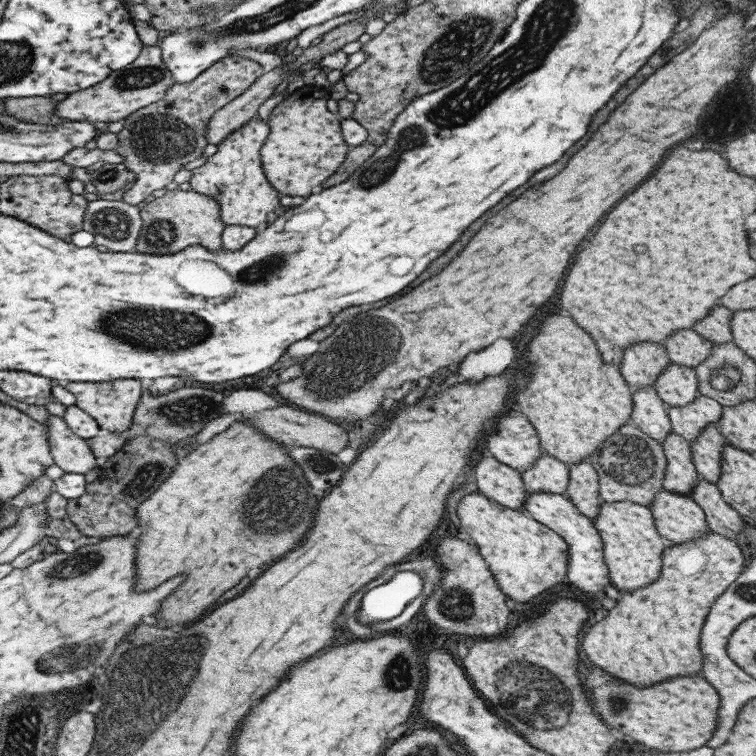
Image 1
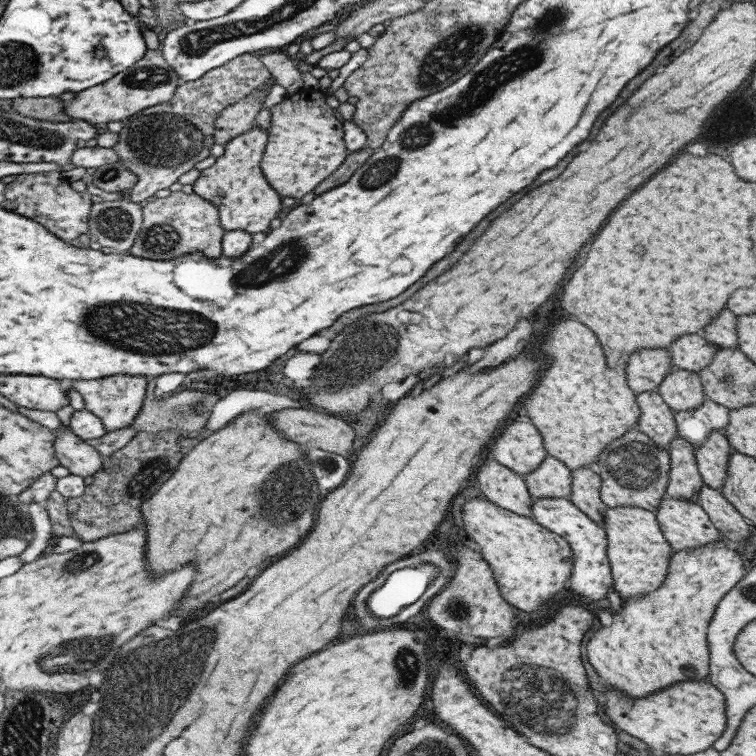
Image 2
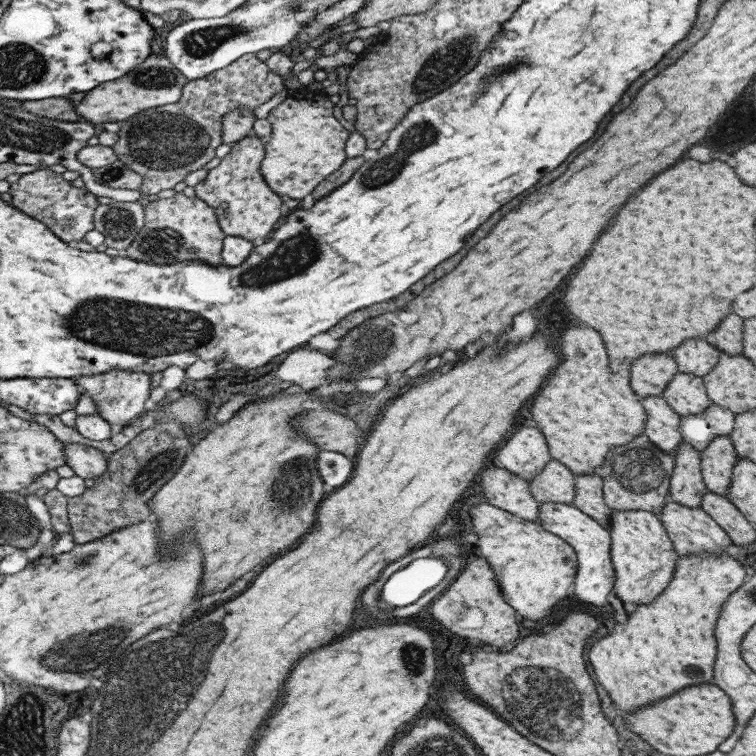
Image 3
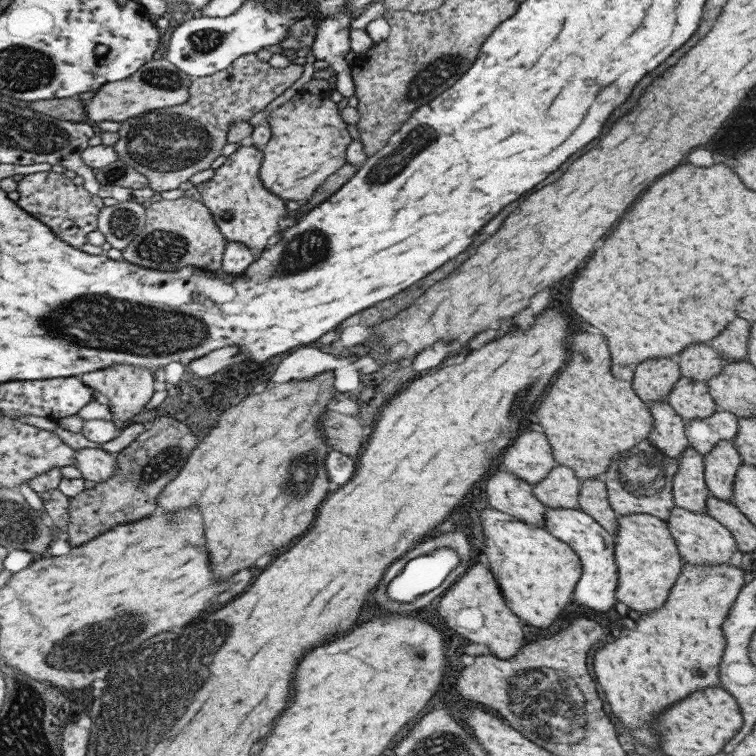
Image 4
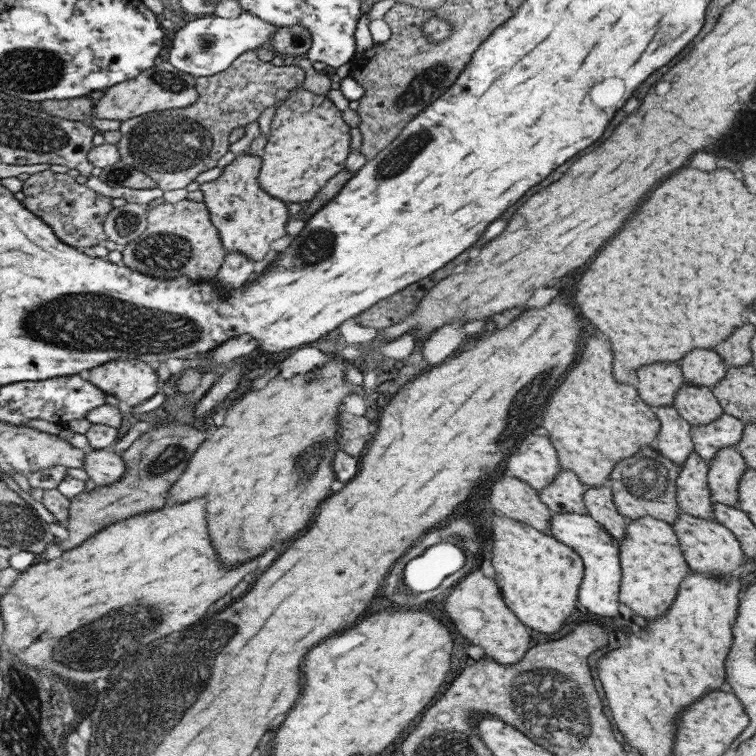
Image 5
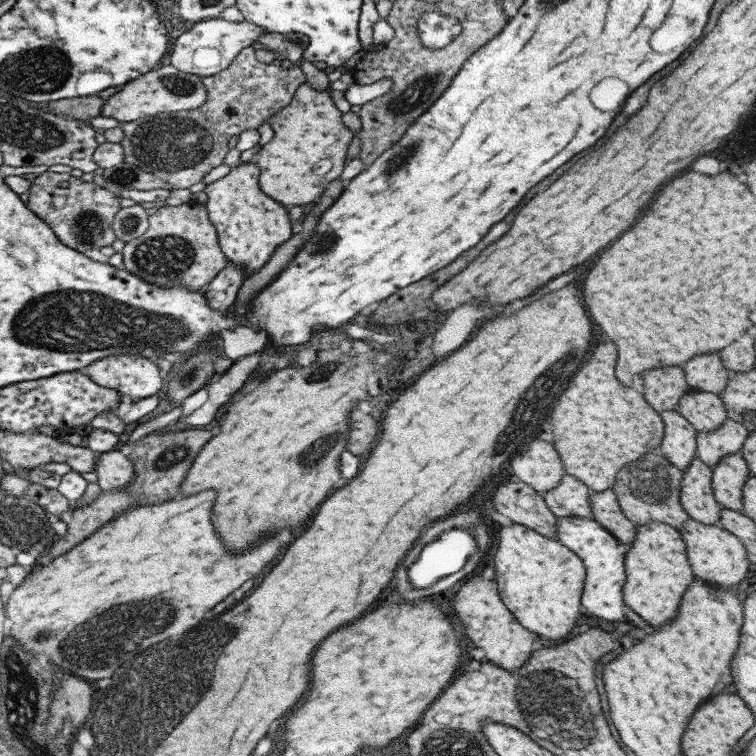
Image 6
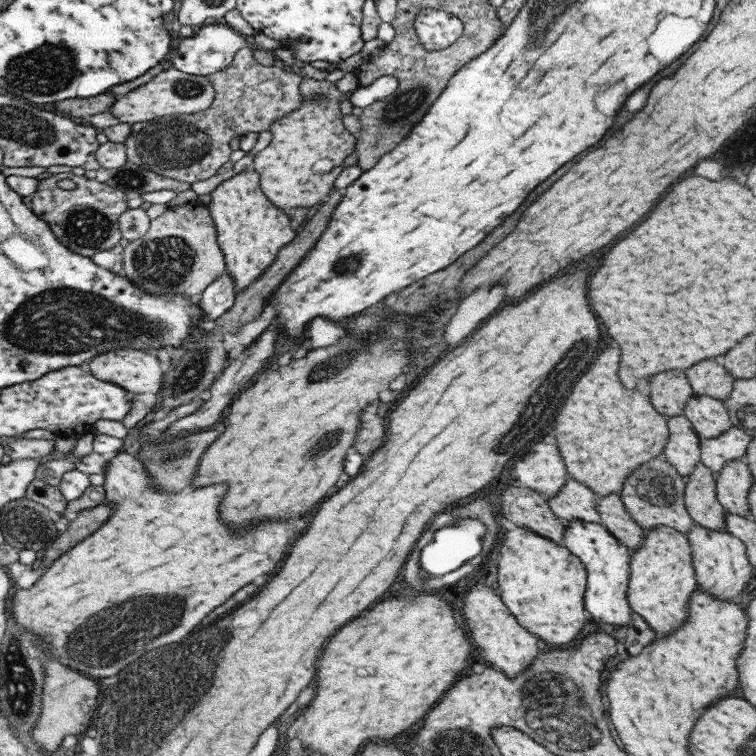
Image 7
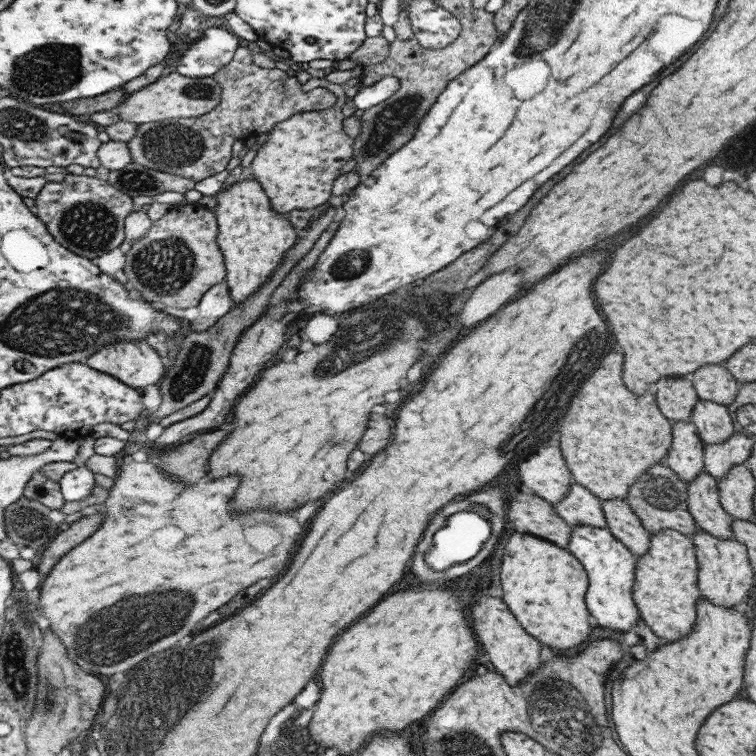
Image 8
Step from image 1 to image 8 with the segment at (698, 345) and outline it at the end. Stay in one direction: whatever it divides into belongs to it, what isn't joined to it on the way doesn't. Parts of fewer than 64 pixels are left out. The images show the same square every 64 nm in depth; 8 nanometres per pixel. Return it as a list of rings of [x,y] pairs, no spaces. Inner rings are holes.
[[[707,366],[699,368],[699,372],[693,372],[693,388],[699,399],[727,407],[737,396],[739,382],[721,366]]]

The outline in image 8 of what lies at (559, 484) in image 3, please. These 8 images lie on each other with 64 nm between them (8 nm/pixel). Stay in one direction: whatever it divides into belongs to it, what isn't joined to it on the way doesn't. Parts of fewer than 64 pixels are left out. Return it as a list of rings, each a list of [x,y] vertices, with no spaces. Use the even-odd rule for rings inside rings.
[[[573,482],[565,498],[559,501],[558,504],[553,505],[553,510],[568,525],[606,527],[605,517],[601,512],[601,500],[593,496],[587,488]]]

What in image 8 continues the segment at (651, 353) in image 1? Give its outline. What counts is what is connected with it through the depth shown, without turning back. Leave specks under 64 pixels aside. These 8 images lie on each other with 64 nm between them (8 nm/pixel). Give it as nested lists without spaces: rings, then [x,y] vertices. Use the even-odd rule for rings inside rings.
[[[669,378],[669,380],[659,380],[659,384],[655,386],[657,386],[655,400],[663,416],[671,422],[675,420],[689,422],[691,410],[699,399],[691,382],[683,378]]]

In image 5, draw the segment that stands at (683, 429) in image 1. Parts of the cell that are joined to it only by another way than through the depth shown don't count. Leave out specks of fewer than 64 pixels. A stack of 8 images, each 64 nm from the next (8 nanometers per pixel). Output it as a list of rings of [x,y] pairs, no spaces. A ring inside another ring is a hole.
[[[722,413],[717,420],[705,426],[690,426],[689,437],[694,452],[704,461],[709,461],[721,448],[735,447],[741,440],[743,424],[729,414]]]

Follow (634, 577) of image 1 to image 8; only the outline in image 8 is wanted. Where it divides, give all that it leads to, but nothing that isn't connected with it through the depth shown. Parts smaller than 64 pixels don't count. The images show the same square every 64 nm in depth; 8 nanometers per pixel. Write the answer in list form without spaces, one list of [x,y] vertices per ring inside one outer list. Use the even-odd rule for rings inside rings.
[[[675,530],[650,534],[649,548],[643,556],[636,556],[631,597],[644,624],[663,642],[675,642],[691,632],[697,616],[695,604],[701,597],[696,576],[697,559],[691,538]]]

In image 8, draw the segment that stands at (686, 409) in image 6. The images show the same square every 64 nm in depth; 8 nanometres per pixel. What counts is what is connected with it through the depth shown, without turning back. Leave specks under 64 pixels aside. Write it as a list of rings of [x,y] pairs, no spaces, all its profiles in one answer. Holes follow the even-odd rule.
[[[698,399],[689,418],[704,445],[721,444],[735,431],[727,408],[709,400]]]

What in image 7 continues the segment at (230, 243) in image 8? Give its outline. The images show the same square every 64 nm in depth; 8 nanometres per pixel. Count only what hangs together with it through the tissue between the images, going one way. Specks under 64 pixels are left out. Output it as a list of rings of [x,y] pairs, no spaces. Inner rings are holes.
[[[255,170],[229,174],[209,195],[207,210],[215,225],[216,242],[223,254],[226,272],[233,278],[233,291],[237,295],[267,270],[279,250],[295,239],[296,232],[289,226],[289,213],[273,206],[261,192]]]

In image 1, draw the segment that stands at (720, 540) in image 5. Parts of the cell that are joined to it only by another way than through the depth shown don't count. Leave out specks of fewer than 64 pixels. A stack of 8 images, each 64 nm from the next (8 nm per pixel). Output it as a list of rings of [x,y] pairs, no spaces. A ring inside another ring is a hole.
[[[662,489],[659,490],[647,508],[651,511],[657,533],[670,545],[683,544],[683,542],[703,538],[707,532],[711,531],[705,523],[703,509],[699,508],[699,505],[687,495],[670,494],[667,490]]]

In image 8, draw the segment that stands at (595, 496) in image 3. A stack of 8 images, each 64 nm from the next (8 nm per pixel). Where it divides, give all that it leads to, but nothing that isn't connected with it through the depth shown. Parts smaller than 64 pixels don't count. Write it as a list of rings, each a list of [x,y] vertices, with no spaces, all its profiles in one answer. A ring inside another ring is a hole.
[[[611,498],[601,501],[600,504],[610,533],[628,548],[631,554],[643,556],[649,548],[650,533],[643,528],[639,517],[631,511],[625,500]]]

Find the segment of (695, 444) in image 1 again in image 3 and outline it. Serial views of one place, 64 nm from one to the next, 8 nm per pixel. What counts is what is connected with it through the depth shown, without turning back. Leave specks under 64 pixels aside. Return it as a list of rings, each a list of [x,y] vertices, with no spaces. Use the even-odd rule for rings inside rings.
[[[715,436],[710,444],[699,452],[699,468],[708,492],[719,497],[727,495],[731,468],[738,457],[728,436]]]

